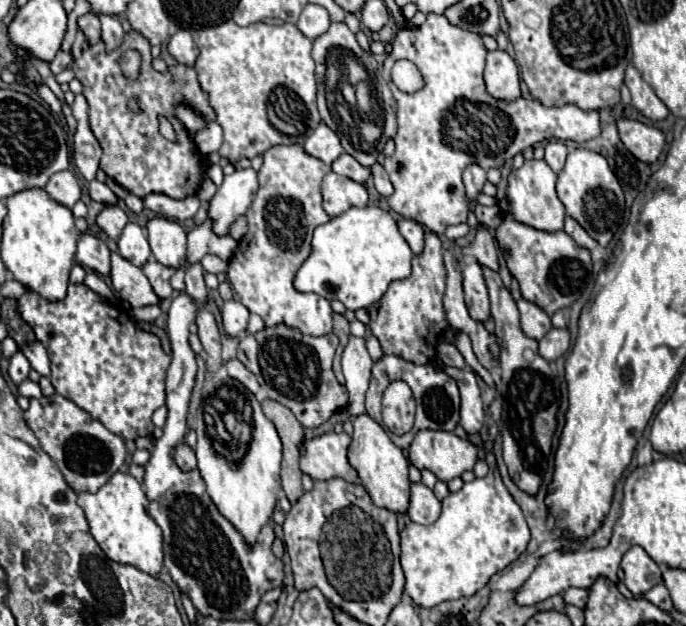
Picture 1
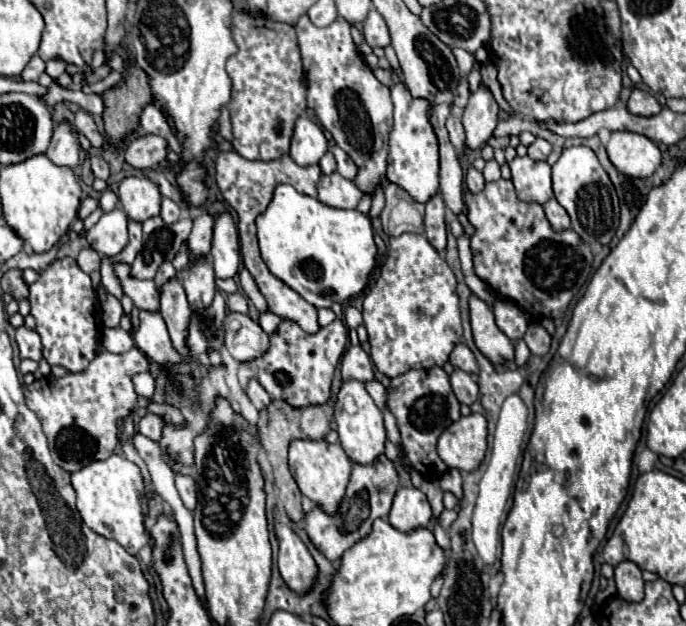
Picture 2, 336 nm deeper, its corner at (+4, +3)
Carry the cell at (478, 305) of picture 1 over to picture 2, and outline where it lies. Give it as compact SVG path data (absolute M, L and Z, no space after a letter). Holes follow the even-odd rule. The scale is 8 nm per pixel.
M471 295L469 311L471 311L471 327L473 327L473 339L475 339L477 349L497 369L503 369L505 361L515 359L513 341L499 331L499 327L495 325L491 307L487 303L483 303L479 297Z

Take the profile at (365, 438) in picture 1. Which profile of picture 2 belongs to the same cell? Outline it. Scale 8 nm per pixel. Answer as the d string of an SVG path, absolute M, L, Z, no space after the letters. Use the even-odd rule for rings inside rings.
M343 381L337 401L335 401L335 423L337 423L339 443L345 449L349 459L361 465L371 465L385 451L383 443L387 435L383 427L383 413L369 397L363 381Z

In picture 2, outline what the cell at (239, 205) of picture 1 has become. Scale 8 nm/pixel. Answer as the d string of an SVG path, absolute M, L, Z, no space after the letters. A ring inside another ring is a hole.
M223 213L215 221L213 231L213 267L217 279L233 279L241 267L241 253L239 253L239 237L235 221L229 213Z

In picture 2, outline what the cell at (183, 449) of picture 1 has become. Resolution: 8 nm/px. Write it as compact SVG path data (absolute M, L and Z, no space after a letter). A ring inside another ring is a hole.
M177 475L175 483L177 483L179 495L181 495L185 507L189 511L193 511L197 507L197 485L195 485L195 479L193 477L185 477L185 475Z

